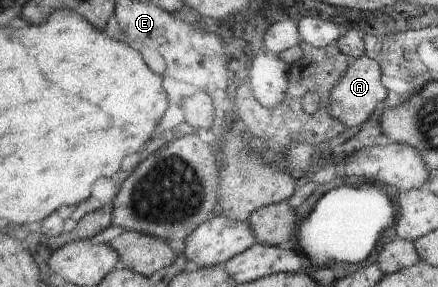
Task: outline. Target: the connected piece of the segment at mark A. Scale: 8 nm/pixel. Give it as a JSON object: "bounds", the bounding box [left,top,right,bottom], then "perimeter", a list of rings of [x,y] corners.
{"bounds":[327,55,386,128],"perimeter":[[[363,55],[352,59],[327,95],[327,114],[345,125],[346,128],[359,126],[371,114],[377,104],[386,97],[386,90],[380,82],[381,75],[379,65],[371,58]]]}

